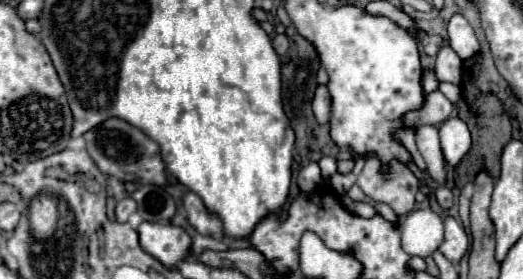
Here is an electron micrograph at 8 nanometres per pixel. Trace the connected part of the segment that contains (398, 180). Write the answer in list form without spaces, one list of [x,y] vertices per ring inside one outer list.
[[[369,157],[363,171],[357,177],[357,185],[369,195],[375,203],[387,203],[399,217],[407,215],[415,207],[415,193],[419,189],[417,177],[409,167],[393,161],[387,175],[379,173],[379,161]]]

